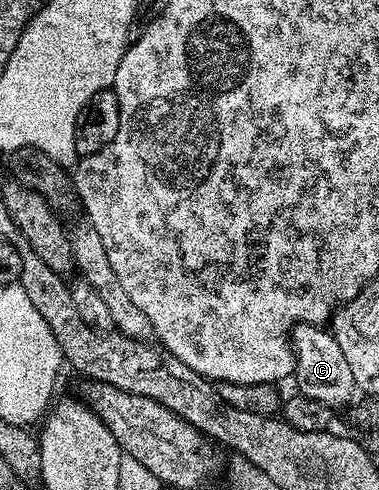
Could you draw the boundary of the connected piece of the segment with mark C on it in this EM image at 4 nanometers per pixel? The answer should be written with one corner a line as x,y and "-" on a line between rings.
298,324
292,329
290,339
296,357
294,381
296,380
297,386
300,387
297,388
299,395
314,398
314,402
322,402
333,410
351,405
358,392
354,374
350,371
350,365
346,363
346,358
331,331
315,324

